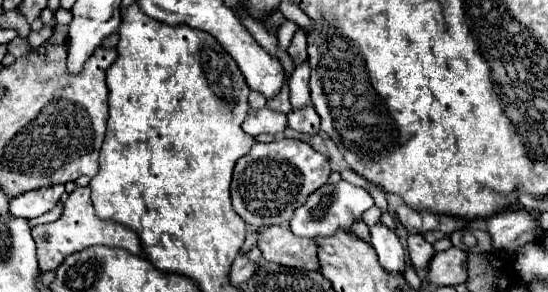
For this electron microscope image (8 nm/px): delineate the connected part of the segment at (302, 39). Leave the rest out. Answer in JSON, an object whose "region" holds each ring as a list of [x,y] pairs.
{"region":[[[296,30],[294,38],[292,38],[292,44],[288,48],[288,54],[296,64],[300,64],[308,58],[306,56],[306,32],[304,30]]]}

